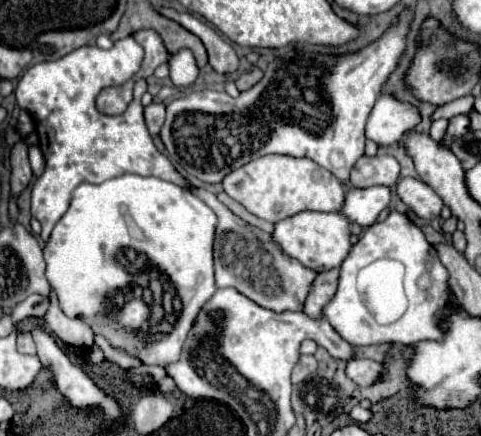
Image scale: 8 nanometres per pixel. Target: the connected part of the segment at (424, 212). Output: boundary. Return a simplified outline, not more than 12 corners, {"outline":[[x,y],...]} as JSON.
{"outline":[[398,182],[398,196],[418,218],[432,220],[444,206],[428,184]]}

